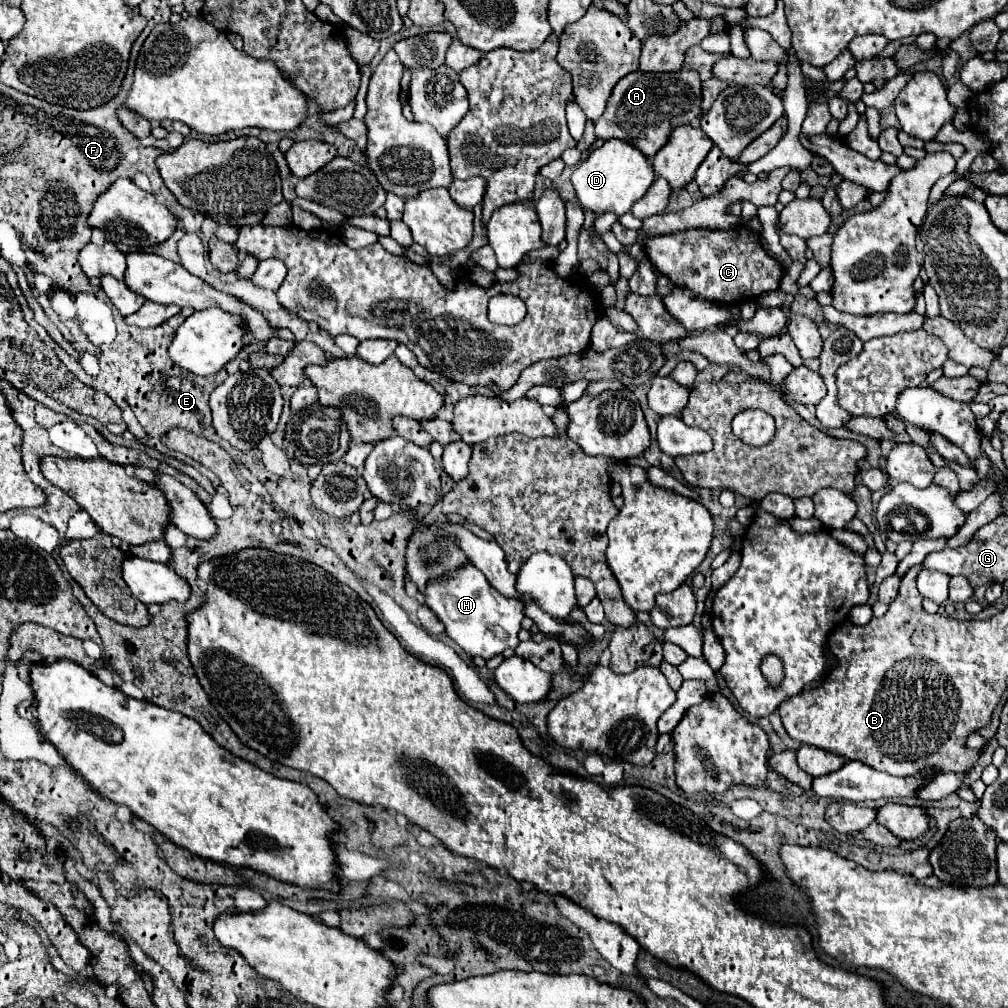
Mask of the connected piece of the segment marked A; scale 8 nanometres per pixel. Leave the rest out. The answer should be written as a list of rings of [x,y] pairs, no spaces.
[[[683,68],[667,74],[631,72],[613,88],[603,116],[595,122],[595,136],[601,140],[619,138],[651,160],[667,144],[675,126],[693,124],[701,116],[701,100],[701,80],[695,70]]]

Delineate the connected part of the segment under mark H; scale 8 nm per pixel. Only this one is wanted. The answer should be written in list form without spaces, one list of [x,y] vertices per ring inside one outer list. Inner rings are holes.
[[[459,566],[459,570],[449,572],[447,576],[439,576],[435,580],[427,582],[427,588],[423,592],[425,606],[435,612],[435,616],[443,622],[445,634],[457,642],[467,654],[471,656],[481,656],[485,660],[501,654],[507,648],[515,648],[519,644],[519,630],[521,630],[521,620],[523,616],[523,602],[517,598],[507,598],[491,584],[487,584],[487,578],[483,572],[479,572],[475,566]],[[493,626],[501,626],[509,638],[505,642],[497,640],[493,634]]]

